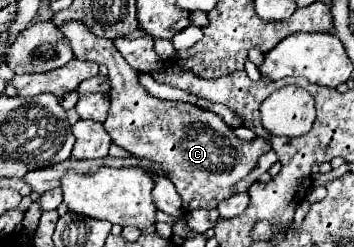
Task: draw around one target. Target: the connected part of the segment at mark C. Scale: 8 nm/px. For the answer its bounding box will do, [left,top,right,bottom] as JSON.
[59,22,271,212]

